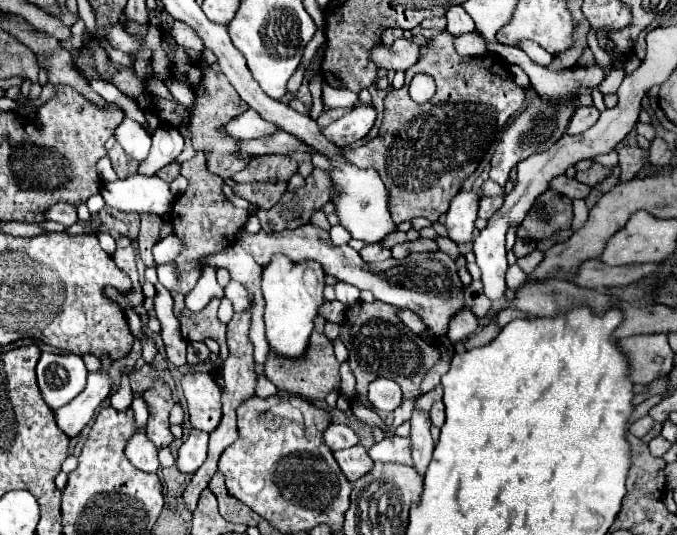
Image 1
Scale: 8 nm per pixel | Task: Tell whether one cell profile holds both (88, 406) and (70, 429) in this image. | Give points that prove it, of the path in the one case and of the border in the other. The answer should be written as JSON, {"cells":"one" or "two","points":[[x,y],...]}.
{"cells":"one","points":[[77,418]]}

